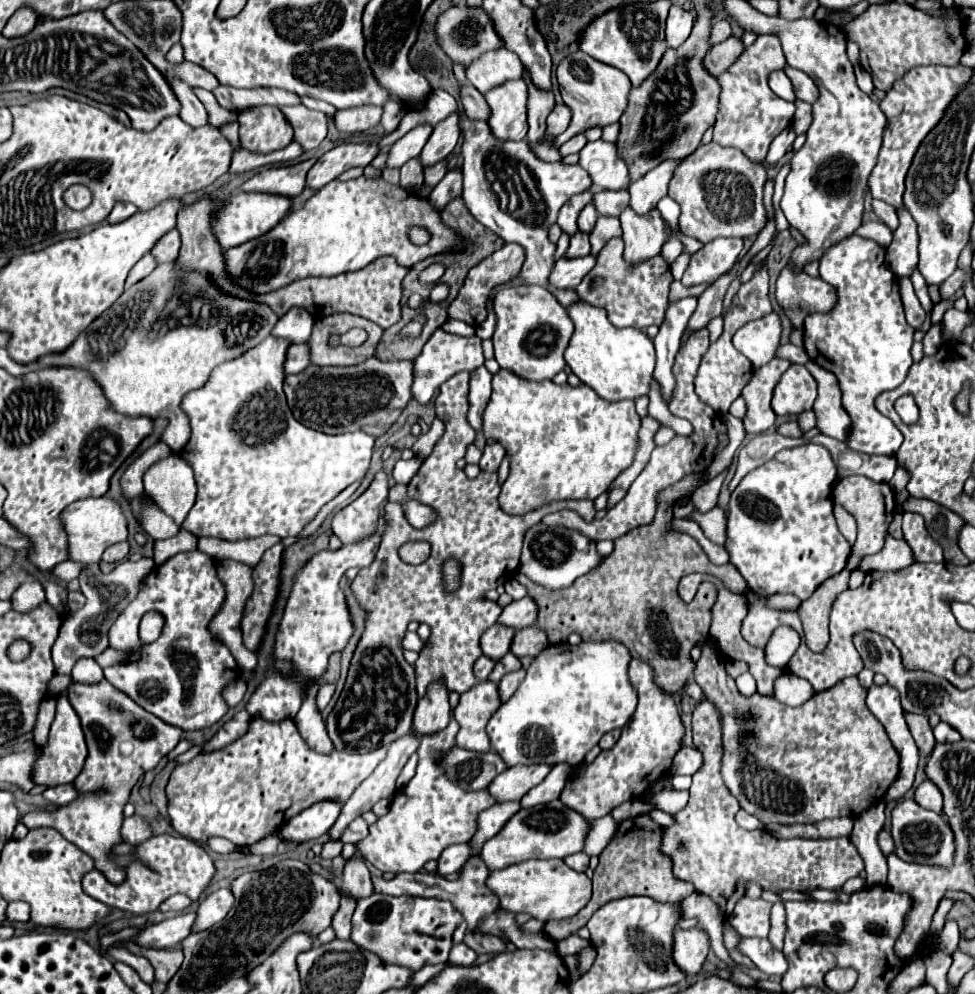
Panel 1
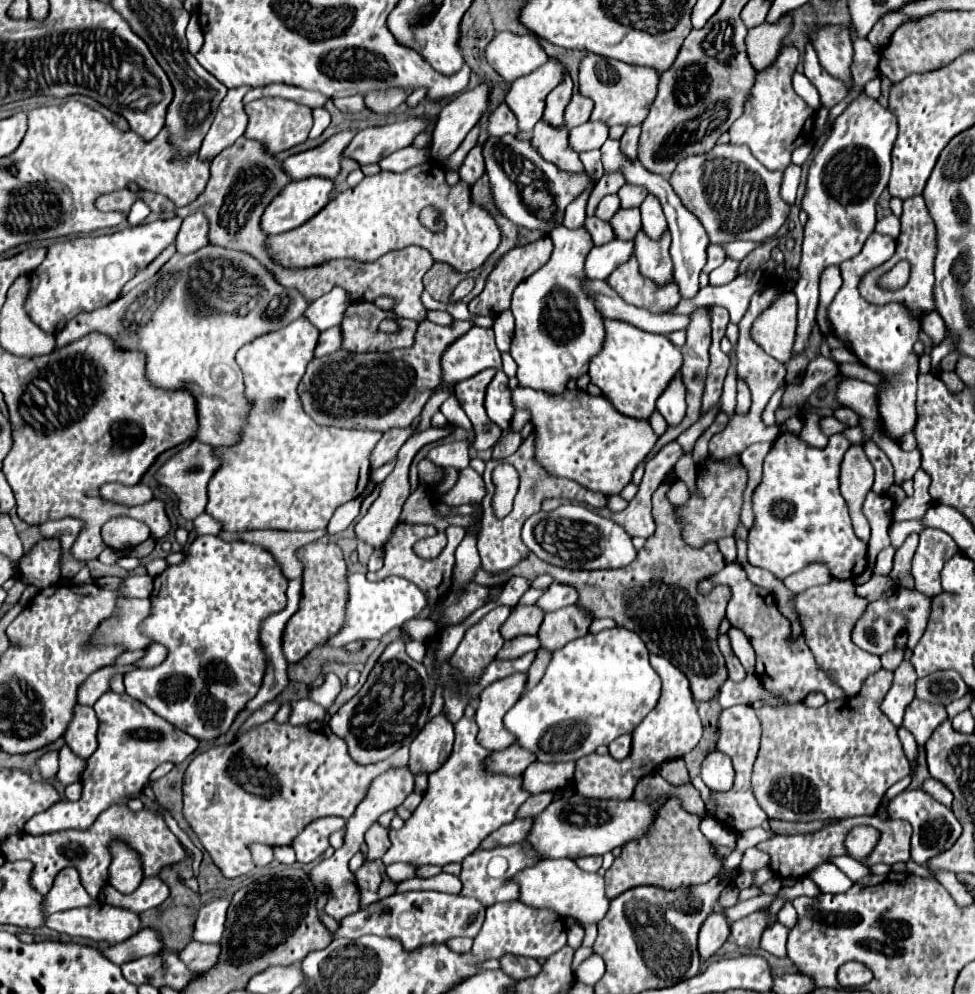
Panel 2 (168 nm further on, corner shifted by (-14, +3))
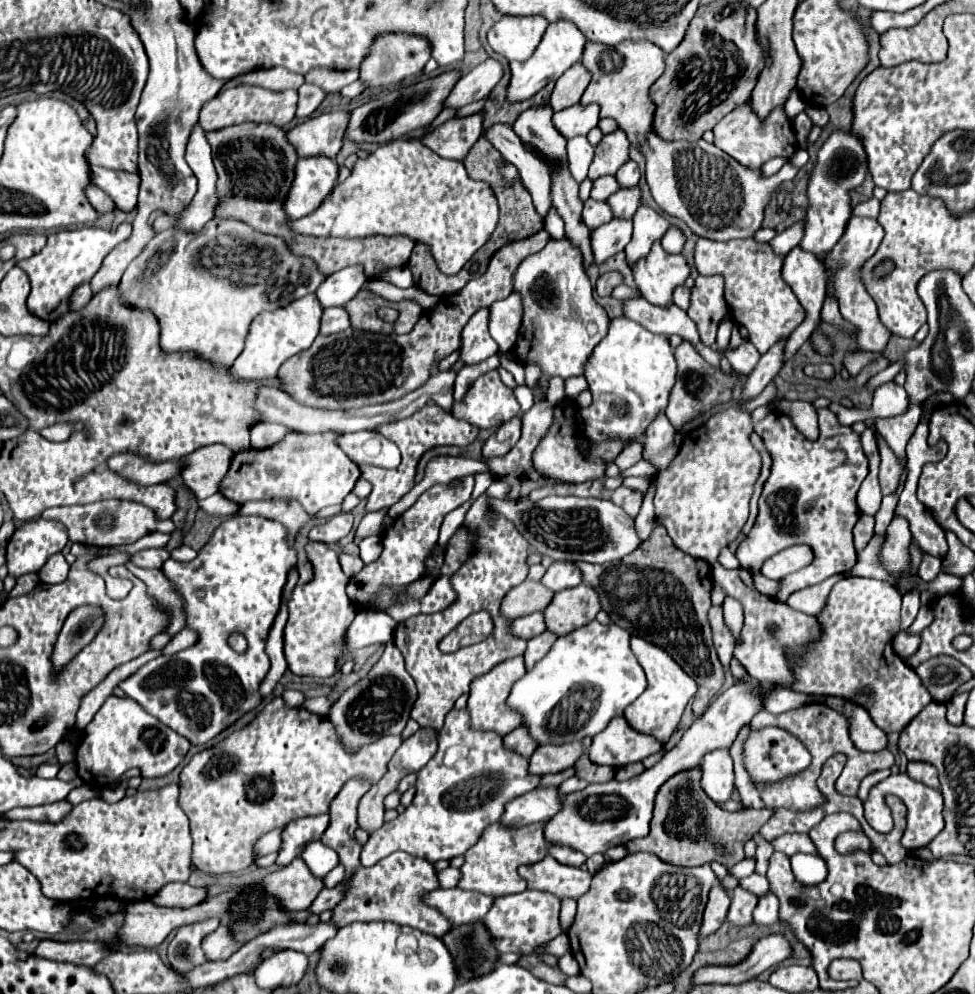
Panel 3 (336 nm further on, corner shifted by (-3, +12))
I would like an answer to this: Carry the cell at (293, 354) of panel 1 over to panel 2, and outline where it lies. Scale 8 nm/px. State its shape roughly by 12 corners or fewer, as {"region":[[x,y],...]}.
{"region":[[340,327],[320,333],[314,357],[340,349]]}

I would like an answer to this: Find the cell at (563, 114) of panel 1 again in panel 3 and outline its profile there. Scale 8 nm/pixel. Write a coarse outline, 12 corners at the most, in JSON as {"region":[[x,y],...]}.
{"region":[[571,66],[555,82],[551,108],[579,102],[591,74]]}

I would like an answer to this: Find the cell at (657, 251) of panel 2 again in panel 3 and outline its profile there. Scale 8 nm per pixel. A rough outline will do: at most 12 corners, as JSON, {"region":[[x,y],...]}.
{"region":[[661,244],[633,268],[641,296],[671,306],[673,290],[689,278],[683,256]]}

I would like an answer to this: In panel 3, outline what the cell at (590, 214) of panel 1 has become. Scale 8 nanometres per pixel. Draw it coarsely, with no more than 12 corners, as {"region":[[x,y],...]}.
{"region":[[615,176],[593,182],[591,198],[607,200],[617,190]]}

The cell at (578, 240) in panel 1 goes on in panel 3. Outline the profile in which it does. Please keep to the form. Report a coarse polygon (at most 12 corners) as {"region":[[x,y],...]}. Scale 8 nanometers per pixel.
{"region":[[585,202],[583,220],[591,230],[613,218],[607,202]]}

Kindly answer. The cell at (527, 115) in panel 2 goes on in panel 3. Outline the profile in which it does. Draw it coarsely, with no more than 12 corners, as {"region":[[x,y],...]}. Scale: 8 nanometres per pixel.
{"region":[[549,24],[533,56],[511,62],[509,102],[527,100],[581,60],[585,34]]}

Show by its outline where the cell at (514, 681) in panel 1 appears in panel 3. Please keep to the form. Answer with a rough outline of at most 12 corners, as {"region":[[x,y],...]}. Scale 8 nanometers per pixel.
{"region":[[551,630],[527,642],[525,666],[531,670],[557,640]]}

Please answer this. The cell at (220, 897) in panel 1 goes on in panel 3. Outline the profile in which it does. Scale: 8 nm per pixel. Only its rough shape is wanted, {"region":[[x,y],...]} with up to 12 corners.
{"region":[[205,920],[179,928],[167,962],[187,974],[207,962],[201,942],[221,922]]}

